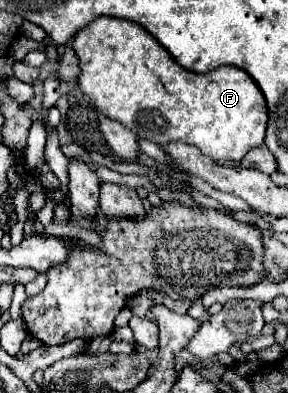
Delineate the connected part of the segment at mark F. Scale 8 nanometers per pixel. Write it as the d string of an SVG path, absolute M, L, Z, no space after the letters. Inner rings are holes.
M108 16L76 32L72 48L80 66L78 88L90 98L94 110L134 128L140 138L158 144L194 144L216 162L240 162L250 148L264 144L266 100L256 82L240 68L220 66L208 74L194 74L178 66L140 24ZM164 78L170 78L170 92ZM156 114L162 116L162 126L156 124Z

